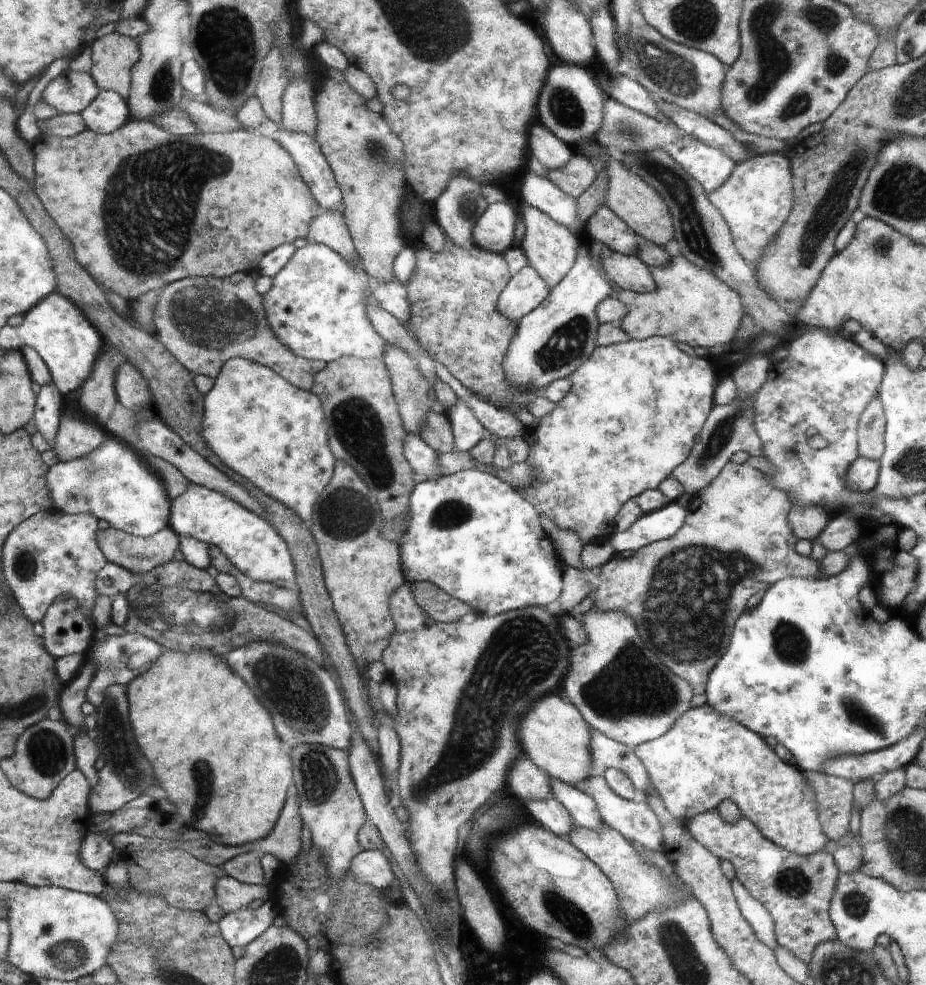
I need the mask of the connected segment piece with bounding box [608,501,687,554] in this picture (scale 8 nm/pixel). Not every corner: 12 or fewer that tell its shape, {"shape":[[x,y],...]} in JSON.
{"shape":[[678,501],[643,514],[608,540],[615,554],[670,538],[687,508]]}

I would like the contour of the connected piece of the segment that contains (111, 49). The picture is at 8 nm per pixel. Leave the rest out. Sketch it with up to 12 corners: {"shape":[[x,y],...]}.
{"shape":[[111,32],[93,46],[91,73],[126,100],[141,44]]}

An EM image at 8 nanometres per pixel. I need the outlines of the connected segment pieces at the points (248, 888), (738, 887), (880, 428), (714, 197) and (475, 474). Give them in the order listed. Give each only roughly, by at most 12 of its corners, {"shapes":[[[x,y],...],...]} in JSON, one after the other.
{"shapes":[[[228,874],[216,904],[227,914],[256,898],[270,900],[268,884],[249,885]],[[735,877],[738,906],[758,938],[777,945],[767,908]],[[874,398],[861,414],[862,457],[884,452],[885,418]],[[752,155],[707,194],[752,265],[792,212],[792,163]],[[484,467],[416,482],[406,582],[495,617],[563,589],[539,512]]]}

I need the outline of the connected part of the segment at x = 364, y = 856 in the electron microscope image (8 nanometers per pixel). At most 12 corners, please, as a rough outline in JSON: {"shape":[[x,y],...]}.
{"shape":[[364,849],[349,866],[359,882],[379,890],[396,884],[380,849]]}

